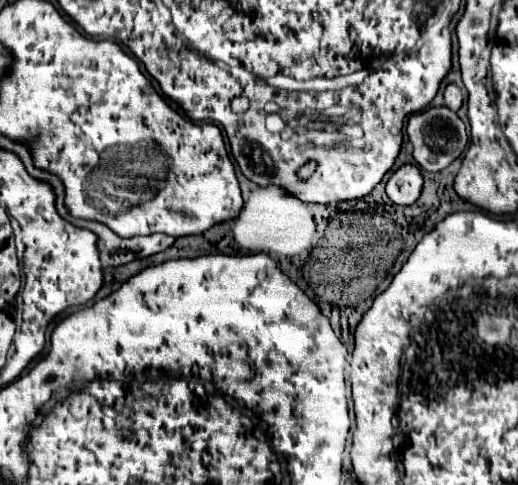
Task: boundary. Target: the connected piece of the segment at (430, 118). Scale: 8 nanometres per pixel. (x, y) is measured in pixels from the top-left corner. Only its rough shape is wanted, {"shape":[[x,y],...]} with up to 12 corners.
{"shape":[[446,106],[408,118],[414,162],[444,170],[468,144],[462,120]]}

